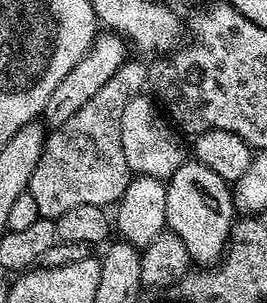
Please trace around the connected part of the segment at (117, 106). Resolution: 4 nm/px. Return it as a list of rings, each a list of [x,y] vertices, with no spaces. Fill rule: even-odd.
[[[129,58],[113,76],[62,126],[51,129],[44,142],[44,153],[34,166],[27,192],[38,205],[41,217],[55,218],[74,210],[74,206],[103,209],[103,204],[115,205],[126,190],[130,171],[122,148],[122,110],[130,100],[149,87],[148,64]]]

